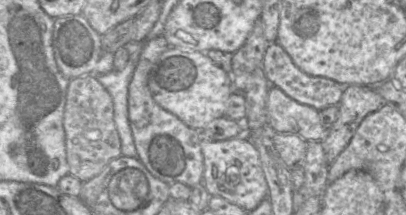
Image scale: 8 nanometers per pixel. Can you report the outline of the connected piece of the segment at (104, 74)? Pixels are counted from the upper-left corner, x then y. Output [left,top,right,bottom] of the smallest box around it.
[93,43,143,157]

